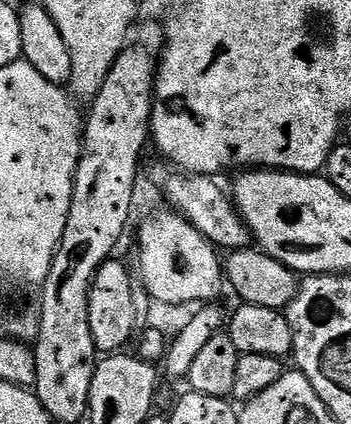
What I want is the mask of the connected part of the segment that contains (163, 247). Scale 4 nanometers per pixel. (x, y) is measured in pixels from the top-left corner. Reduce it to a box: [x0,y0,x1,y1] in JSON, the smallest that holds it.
[136,210,220,306]

